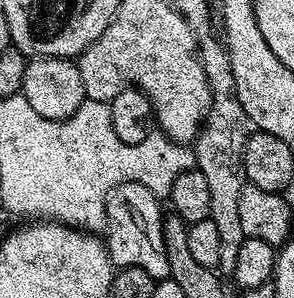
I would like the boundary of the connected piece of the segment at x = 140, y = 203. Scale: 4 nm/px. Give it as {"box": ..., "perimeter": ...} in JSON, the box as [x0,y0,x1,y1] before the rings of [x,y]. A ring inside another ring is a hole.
{"box":[103,184,169,281],"perimeter":[[[120,184],[105,203],[105,230],[103,243],[109,251],[114,269],[138,268],[146,271],[153,281],[164,280],[169,274],[167,246],[163,242],[162,201],[147,186]]]}

